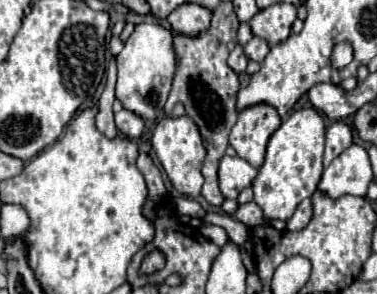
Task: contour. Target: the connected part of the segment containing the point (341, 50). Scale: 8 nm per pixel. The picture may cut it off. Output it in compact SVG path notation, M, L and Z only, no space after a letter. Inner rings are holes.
M339 43L335 49L333 49L333 65L337 69L343 69L351 63L353 59L353 49L349 43Z

